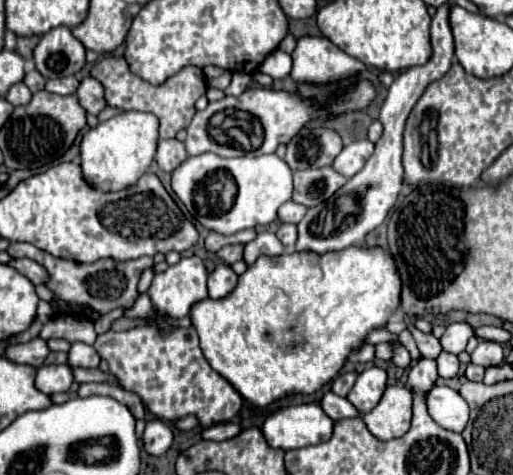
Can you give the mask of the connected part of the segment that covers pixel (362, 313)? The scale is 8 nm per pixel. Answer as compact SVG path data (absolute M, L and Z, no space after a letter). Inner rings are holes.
M348 246L344 250L338 250L338 252L326 252L326 254L316 254L316 252L284 252L280 256L258 256L254 264L250 264L246 268L244 274L238 276L238 284L236 288L224 296L224 298L204 298L200 302L196 302L192 308L190 308L190 320L192 320L192 326L196 328L198 332L198 338L200 338L200 348L204 352L204 358L208 360L208 364L222 376L226 378L234 390L250 404L254 406L270 406L272 402L278 402L290 394L314 394L318 392L324 384L332 382L336 378L336 374L342 370L344 362L350 358L350 354L354 350L358 350L364 342L366 342L366 336L376 330L376 328L382 328L386 326L388 318L398 310L400 306L400 292L402 292L402 280L400 280L400 274L396 270L396 264L394 264L394 258L390 254L388 248L384 246Z

